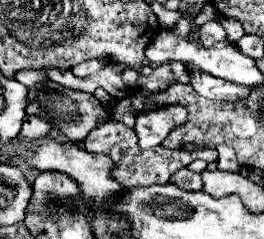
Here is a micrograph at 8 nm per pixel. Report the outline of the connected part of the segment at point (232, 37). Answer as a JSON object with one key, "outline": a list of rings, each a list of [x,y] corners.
{"outline":[[[222,16],[219,17],[219,21],[222,23],[229,41],[236,42],[245,34],[239,21]]]}

